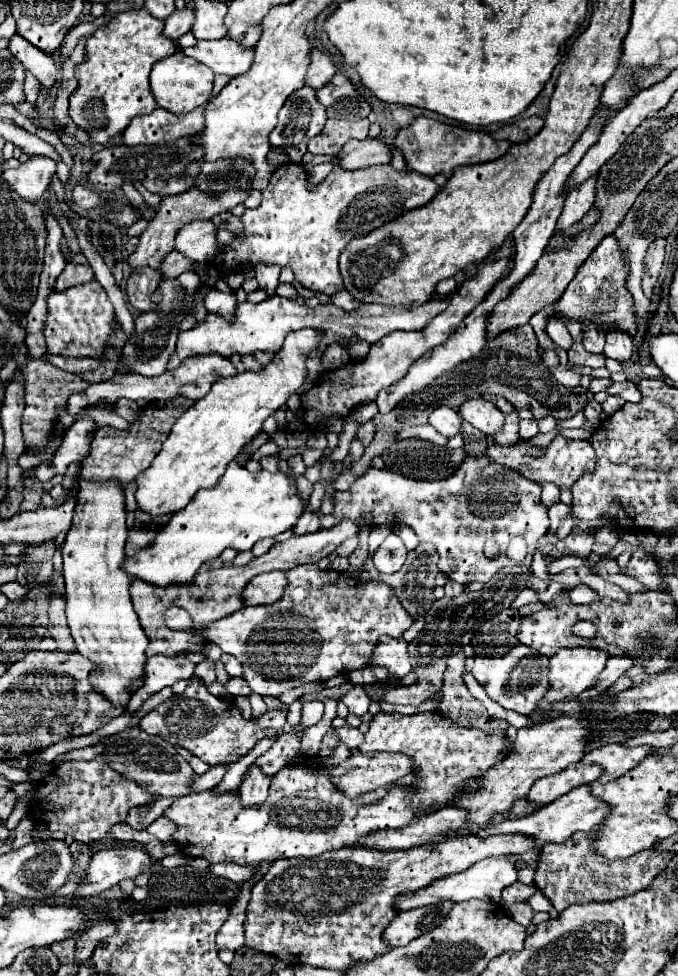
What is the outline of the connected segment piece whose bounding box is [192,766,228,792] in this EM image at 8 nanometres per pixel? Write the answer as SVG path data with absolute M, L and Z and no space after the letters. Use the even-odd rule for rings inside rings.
M214 766L214 768L210 768L206 774L196 776L196 782L192 784L192 790L194 790L194 792L212 790L214 786L218 786L218 784L220 784L220 780L222 780L222 776L224 776L226 768L228 768L228 766Z

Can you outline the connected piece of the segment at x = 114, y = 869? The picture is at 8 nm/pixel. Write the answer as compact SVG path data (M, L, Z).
M110 848L100 850L92 856L86 876L78 882L78 890L74 896L90 898L116 886L124 878L136 878L142 866L152 866L156 872L162 870L160 862L154 862L144 850L140 848Z

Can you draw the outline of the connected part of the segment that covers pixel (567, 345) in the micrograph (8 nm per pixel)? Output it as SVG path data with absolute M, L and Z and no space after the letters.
M550 318L550 320L546 322L546 334L554 340L554 344L556 344L558 348L562 348L562 350L566 350L566 352L572 348L572 336L568 334L566 326L564 326L560 320Z

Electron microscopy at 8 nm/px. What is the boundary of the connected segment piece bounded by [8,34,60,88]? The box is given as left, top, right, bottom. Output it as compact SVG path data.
M14 34L10 38L8 50L24 64L24 68L28 72L32 72L38 78L38 82L42 86L52 88L58 82L60 68L56 66L54 58L50 54L44 54L42 50L36 50L36 46L32 46L28 40L20 38L18 34Z

